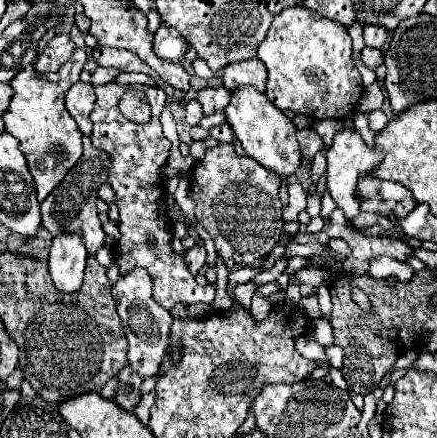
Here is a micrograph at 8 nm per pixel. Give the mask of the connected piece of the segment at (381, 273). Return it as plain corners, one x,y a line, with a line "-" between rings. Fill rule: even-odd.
374,257
368,273
372,277
396,277
398,281
408,281
414,275
414,271
408,265
392,257

